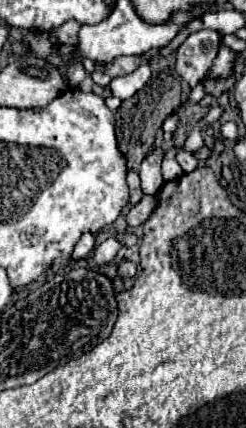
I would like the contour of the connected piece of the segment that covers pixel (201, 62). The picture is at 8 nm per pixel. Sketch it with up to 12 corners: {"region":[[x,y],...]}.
{"region":[[217,31],[191,33],[175,71],[189,87],[203,81],[219,53]]}

